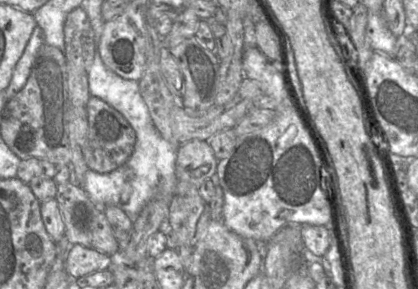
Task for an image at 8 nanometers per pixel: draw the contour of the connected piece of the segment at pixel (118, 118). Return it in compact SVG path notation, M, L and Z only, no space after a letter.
M90 96L87 105L87 166L97 173L106 174L123 166L132 155L136 134L128 121L100 98Z

